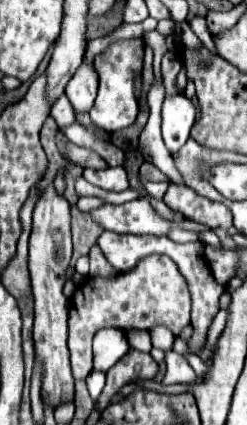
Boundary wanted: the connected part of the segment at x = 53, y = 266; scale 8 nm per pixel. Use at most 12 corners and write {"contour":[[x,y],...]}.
{"contour":[[70,204],[32,214],[34,348],[54,406],[74,398],[68,354]]}

